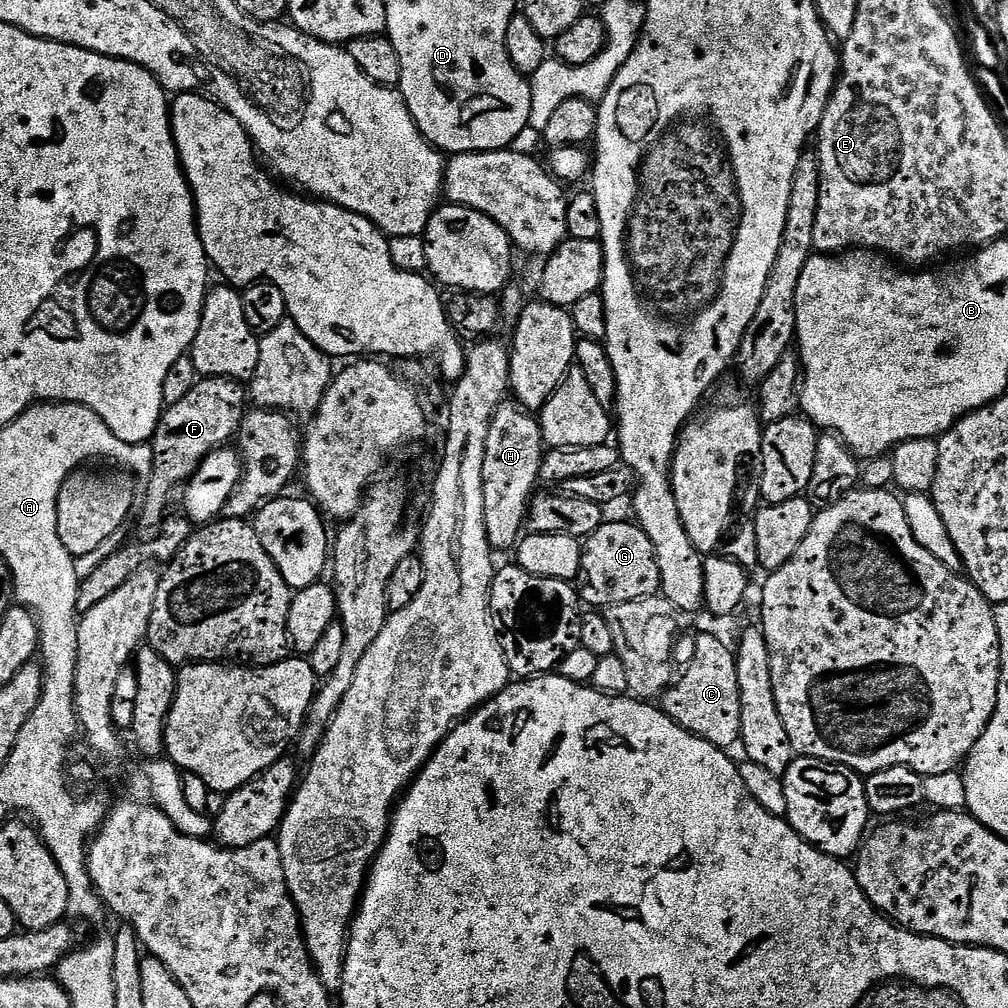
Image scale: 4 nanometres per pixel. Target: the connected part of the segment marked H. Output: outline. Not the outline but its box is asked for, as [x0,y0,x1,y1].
[482,402,546,553]

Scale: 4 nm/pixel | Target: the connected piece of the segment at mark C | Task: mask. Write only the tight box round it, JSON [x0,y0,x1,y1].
[662,636,742,750]

